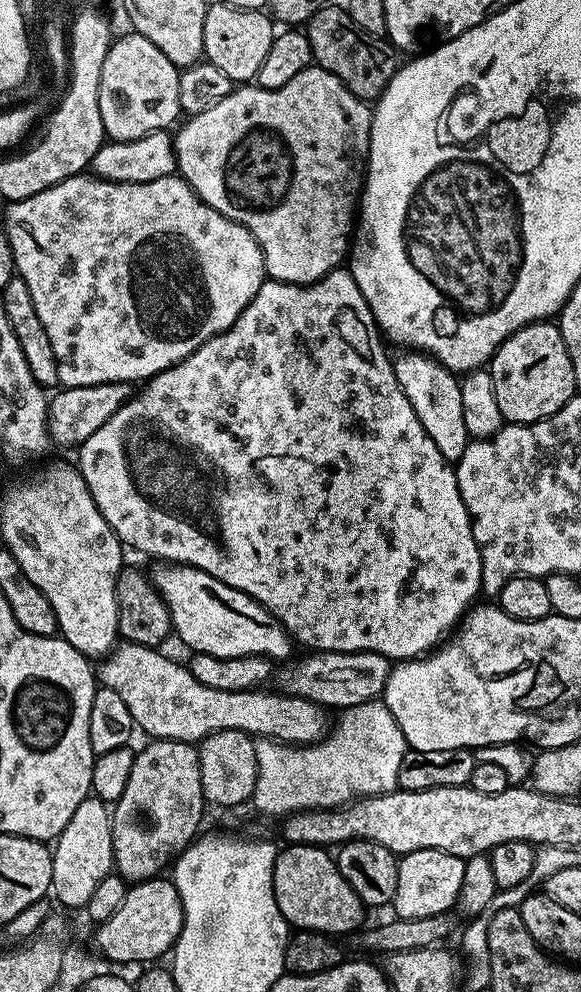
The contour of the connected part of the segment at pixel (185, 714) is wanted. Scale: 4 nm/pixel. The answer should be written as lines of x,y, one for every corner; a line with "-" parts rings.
120,642
99,661
100,668
98,664
99,683
121,696
122,702
126,702
126,710
130,710
133,725
139,731
141,728
148,738
201,742
216,731
238,730
253,738
279,740
281,744
303,746
319,744
330,731
329,713
306,698
286,696
279,690
214,690
210,686
202,686
202,682
198,682
198,678
194,678
194,674
190,674
190,670
183,663
179,664
162,653
163,651
141,644

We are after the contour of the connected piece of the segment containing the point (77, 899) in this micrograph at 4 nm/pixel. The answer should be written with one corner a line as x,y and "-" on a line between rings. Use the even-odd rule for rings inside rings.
89,798
74,810
66,830
56,837
52,848
52,886
51,895
56,895
60,904
68,908
87,909
90,897
102,878
113,875
112,862
112,814
107,803

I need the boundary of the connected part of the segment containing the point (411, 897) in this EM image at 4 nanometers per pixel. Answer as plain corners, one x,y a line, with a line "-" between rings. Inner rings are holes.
414,850
398,860
398,890
391,907
399,918
430,918
430,914
452,912
457,907
464,877
464,859
442,850

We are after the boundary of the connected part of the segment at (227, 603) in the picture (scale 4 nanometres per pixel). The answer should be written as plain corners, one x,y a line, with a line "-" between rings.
160,562
155,567
151,569
150,579
160,597
168,604
175,639
180,639
186,647
192,648
193,653
201,652
218,658
266,656
273,662
287,661
293,655
294,641
281,626
280,620
270,615
254,598
242,594
242,590
234,590
234,586
226,586
226,582
218,582
218,578
188,564

